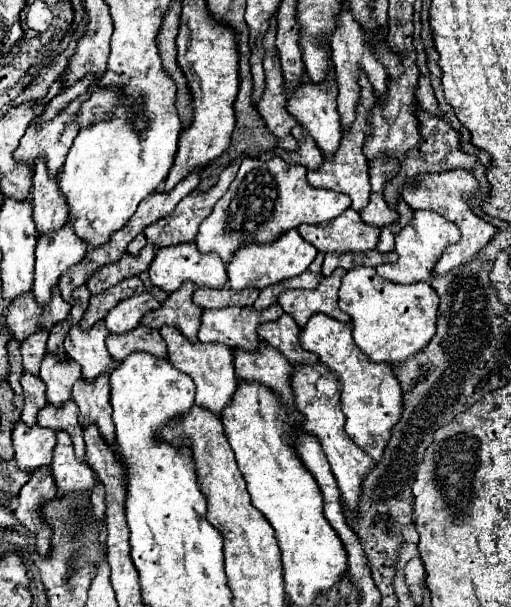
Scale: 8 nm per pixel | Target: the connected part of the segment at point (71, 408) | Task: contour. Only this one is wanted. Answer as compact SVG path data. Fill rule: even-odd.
M68 400L68 404L64 404L64 408L56 408L54 404L46 404L40 412L38 412L38 424L44 428L52 428L52 430L66 430L72 436L74 442L74 450L78 458L84 458L84 438L82 438L82 428L78 424L78 408L74 400Z

